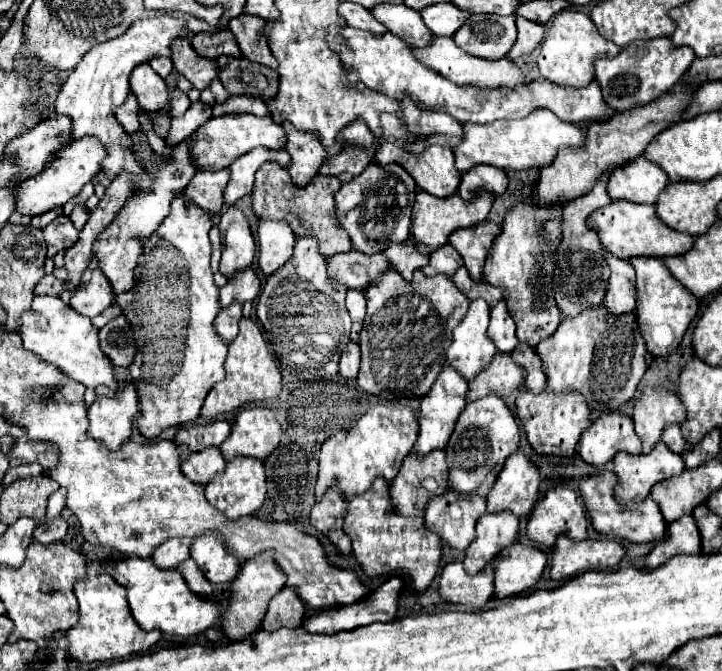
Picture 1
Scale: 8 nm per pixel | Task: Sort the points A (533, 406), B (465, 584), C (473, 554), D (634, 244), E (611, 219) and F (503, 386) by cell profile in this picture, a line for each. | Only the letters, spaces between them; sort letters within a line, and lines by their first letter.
A
B
C
D E
F

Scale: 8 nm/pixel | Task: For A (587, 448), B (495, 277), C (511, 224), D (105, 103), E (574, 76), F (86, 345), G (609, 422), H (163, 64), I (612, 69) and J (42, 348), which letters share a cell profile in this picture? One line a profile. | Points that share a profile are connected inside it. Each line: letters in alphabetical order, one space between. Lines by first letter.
A G
B C
D
E
F J
H
I

